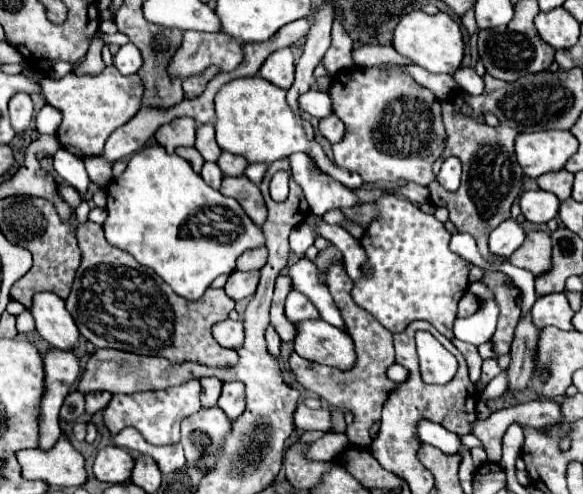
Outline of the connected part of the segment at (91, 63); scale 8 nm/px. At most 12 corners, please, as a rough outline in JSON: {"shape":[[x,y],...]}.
{"shape":[[95,35],[89,51],[75,67],[75,75],[101,73],[103,41]]}

